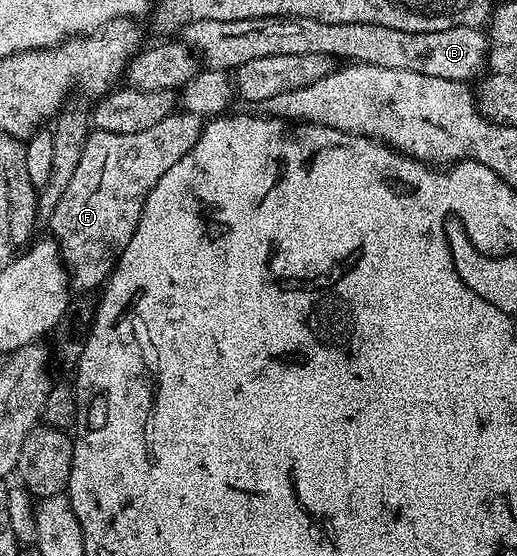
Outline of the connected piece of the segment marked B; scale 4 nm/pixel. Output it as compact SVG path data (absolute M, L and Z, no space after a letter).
M259 17L258 19L234 19L233 21L206 19L205 21L195 21L189 25L185 25L182 30L182 40L207 68L222 69L225 71L234 71L242 63L247 63L249 59L262 59L262 55L310 55L311 53L317 53L318 55L326 55L333 59L345 57L343 60L348 63L377 65L378 67L397 69L398 71L418 71L418 75L434 75L434 79L450 79L451 81L468 83L471 82L471 77L477 76L476 78L479 78L485 72L488 60L488 41L485 30L480 27L466 27L465 25L450 27L442 31L418 31L415 33L414 31L398 31L394 27L382 27L374 23L322 23L318 19L310 19L309 17Z

